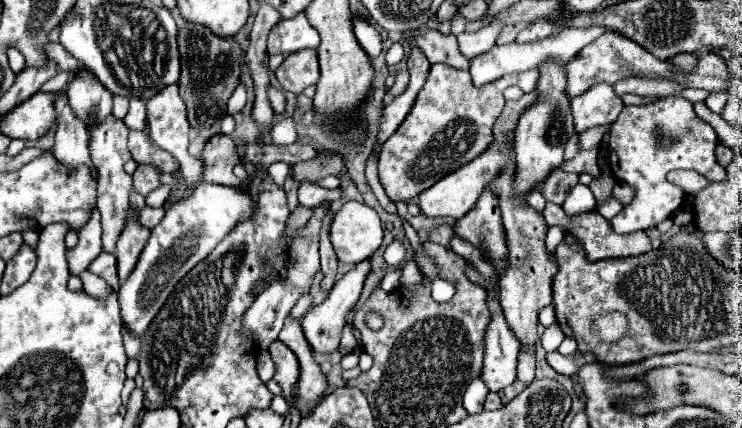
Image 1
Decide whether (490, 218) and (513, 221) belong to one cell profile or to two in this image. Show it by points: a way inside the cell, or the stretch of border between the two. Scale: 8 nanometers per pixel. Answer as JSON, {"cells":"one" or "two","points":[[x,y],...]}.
{"cells":"two","points":[[489,187],[496,191],[498,195],[502,222],[505,228],[506,267],[503,269],[503,275],[498,276]]}

